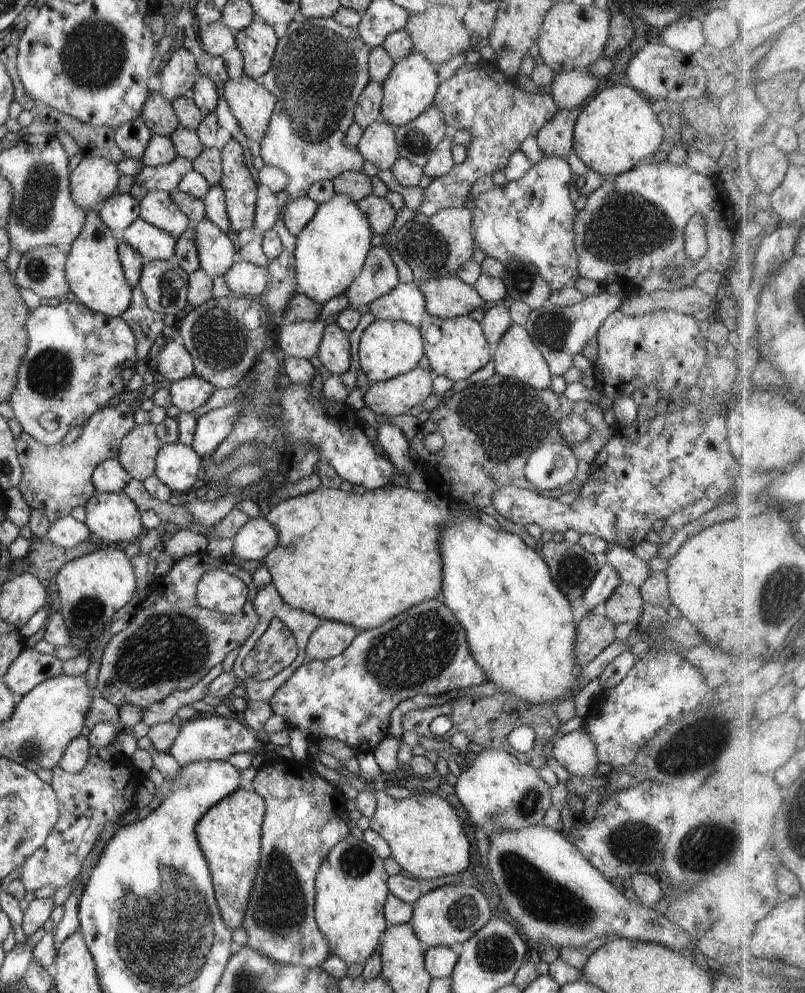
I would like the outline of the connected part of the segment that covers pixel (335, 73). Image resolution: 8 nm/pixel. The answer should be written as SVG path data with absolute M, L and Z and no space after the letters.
M330 18L293 20L287 24L283 37L278 39L272 59L272 66L259 81L276 98L269 127L259 142L260 158L266 165L283 170L289 178L286 192L288 201L306 197L309 186L315 182L332 180L348 171L362 171L364 157L356 147L346 144L345 138L349 126L355 121L354 107L364 87L371 81L369 75L369 51L371 48L362 40L357 26L347 27Z

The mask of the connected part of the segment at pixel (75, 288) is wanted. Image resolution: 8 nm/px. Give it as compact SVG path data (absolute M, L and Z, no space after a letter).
M97 211L84 213L85 221L80 234L71 244L65 264L65 275L69 282L69 290L74 292L78 302L94 312L107 317L120 317L130 306L131 292L122 268L117 251L118 240L112 236L109 229Z

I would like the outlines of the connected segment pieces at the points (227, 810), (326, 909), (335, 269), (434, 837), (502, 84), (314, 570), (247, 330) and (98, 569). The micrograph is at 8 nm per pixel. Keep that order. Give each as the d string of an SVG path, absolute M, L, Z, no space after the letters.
M238 788L209 808L195 824L196 836L211 872L221 917L231 929L243 926L261 859L261 826L264 815L264 797L256 791Z
M351 833L335 844L324 858L315 878L315 921L322 934L327 938L332 954L338 955L348 966L354 963L364 964L365 960L378 948L386 920L382 912L389 895L387 878L389 874L375 850Z
M335 193L328 202L319 205L296 237L294 256L298 292L322 304L345 293L360 274L368 251L373 247L370 243L372 234L367 216L351 196Z
M377 787L376 810L369 818L369 828L386 839L391 857L410 872L416 880L434 880L448 874L458 874L470 866L471 842L466 837L459 816L448 801L436 793L415 792L402 800L388 796L383 787Z
M492 64L462 65L452 78L439 84L434 105L441 108L444 120L452 132L466 129L471 135L468 146L468 158L462 164L455 164L452 170L433 179L430 185L423 189L423 199L419 212L430 216L448 207L464 208L469 192L474 188L478 178L490 176L496 170L502 170L515 150L520 149L523 140L535 137L537 132L558 111L551 94L527 93L517 87L514 80L506 78L505 74Z
M388 484L376 490L367 490L362 495L356 495L341 489L327 489L322 486L315 491L297 497L290 497L276 502L265 511L265 517L277 528L279 543L265 557L260 566L266 566L272 576L271 582L277 588L280 596L292 608L309 612L319 616L322 620L338 621L349 624L359 631L373 629L384 624L387 620L398 616L421 602L436 599L442 592L443 560L441 557L440 541L442 529L451 520L450 500L440 495L433 488L426 492L412 490L410 487L402 487Z
M236 296L211 298L181 320L180 334L184 348L194 361L194 372L212 386L228 388L237 386L242 378L253 369L261 351L270 345L267 334L272 316L260 298Z
M107 544L93 553L66 563L54 578L60 598L60 614L73 638L94 641L104 632L104 626L126 602L135 599L136 576L130 559L118 546Z

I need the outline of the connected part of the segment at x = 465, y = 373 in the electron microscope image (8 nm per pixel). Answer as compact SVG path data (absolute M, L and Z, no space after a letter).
M468 315L451 319L429 316L426 318L426 324L423 349L430 363L430 370L434 370L436 374L447 376L455 383L457 380L468 379L493 358L493 350L481 324Z

